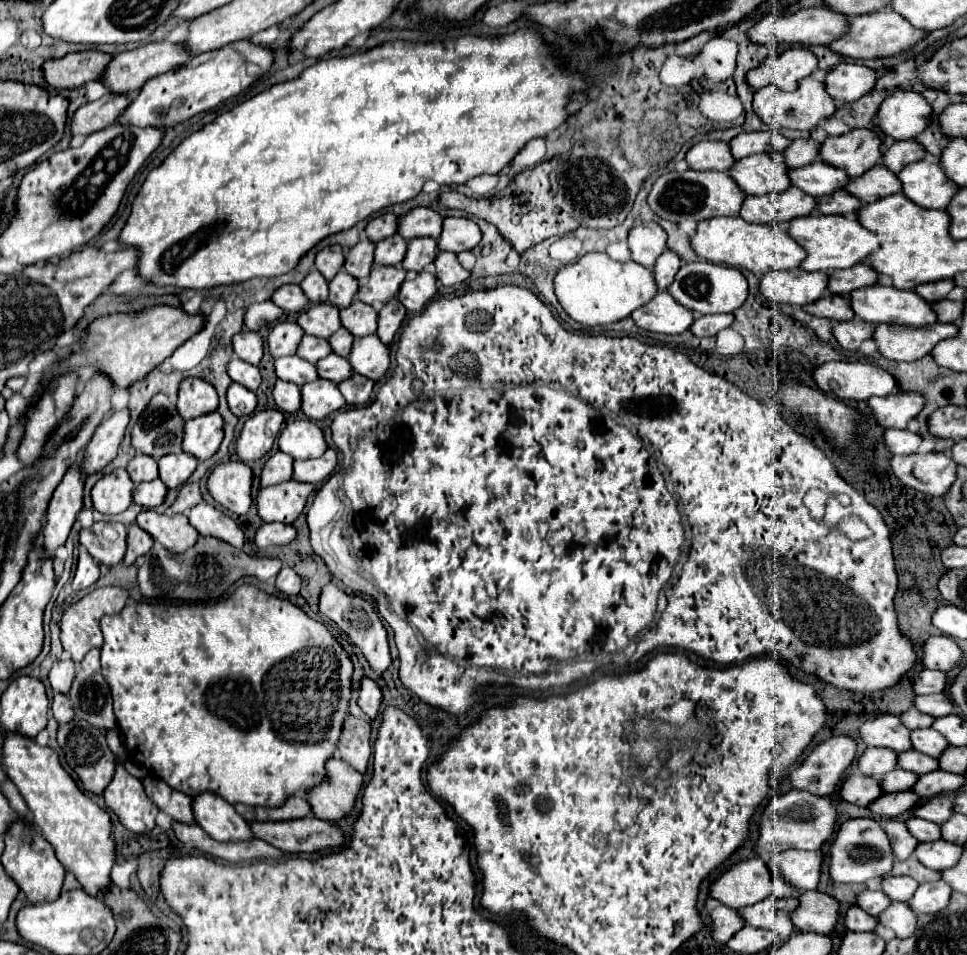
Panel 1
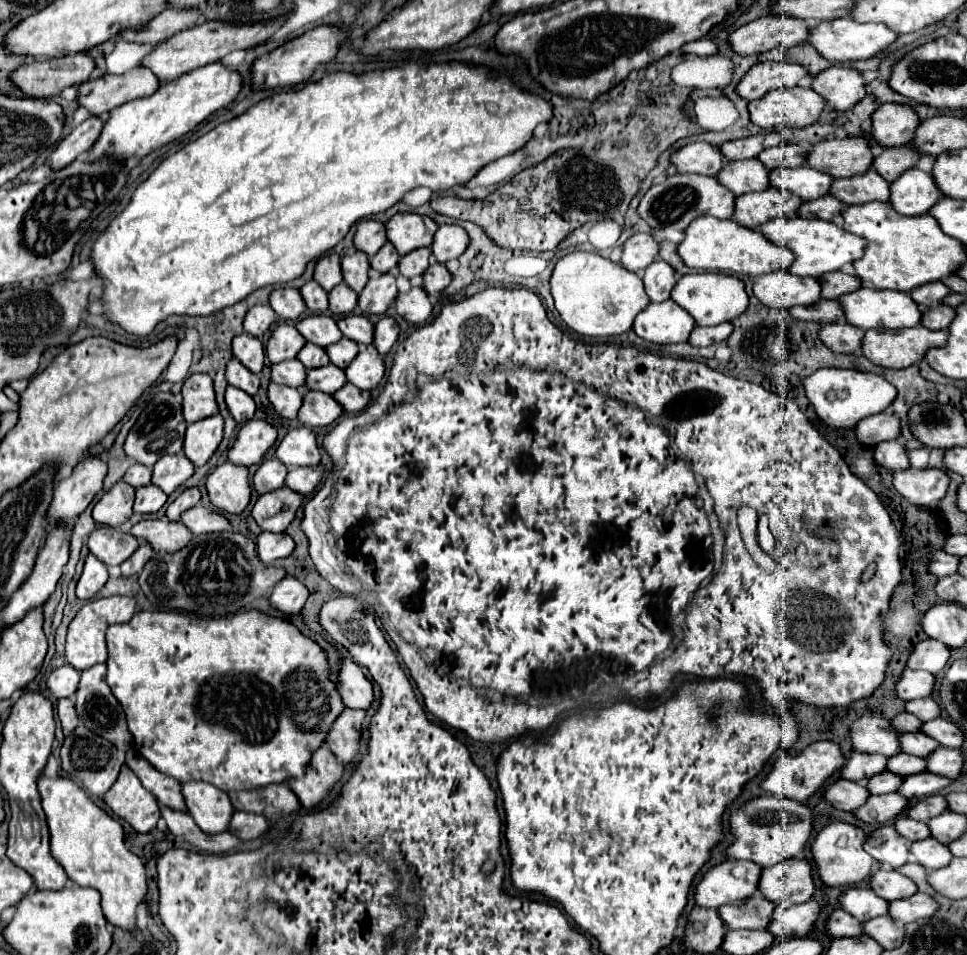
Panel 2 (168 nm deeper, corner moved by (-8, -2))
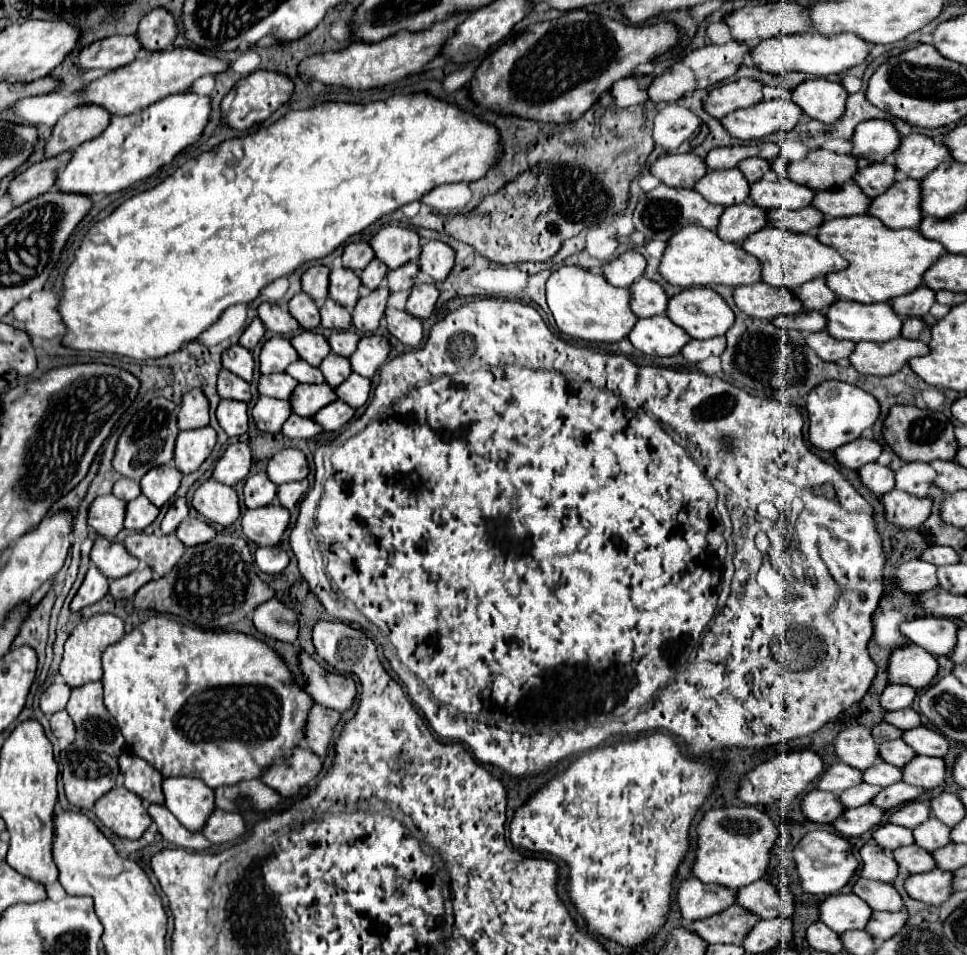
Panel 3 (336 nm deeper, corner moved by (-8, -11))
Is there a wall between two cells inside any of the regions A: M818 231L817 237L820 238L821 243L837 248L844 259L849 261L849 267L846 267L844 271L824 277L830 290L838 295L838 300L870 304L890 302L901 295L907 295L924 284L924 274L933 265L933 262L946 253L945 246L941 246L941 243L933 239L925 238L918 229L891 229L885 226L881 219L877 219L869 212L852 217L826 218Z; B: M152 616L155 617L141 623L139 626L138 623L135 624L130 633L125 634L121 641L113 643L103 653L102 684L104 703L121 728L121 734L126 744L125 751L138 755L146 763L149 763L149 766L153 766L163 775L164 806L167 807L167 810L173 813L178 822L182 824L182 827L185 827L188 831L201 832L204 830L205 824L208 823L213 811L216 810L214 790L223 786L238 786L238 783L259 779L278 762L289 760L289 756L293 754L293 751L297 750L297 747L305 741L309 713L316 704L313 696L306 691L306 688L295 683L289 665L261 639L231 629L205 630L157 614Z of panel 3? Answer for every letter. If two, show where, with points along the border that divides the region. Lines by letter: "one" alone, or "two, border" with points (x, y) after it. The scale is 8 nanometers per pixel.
A: one
B: two, border (164, 778), (198, 778), (213, 790)

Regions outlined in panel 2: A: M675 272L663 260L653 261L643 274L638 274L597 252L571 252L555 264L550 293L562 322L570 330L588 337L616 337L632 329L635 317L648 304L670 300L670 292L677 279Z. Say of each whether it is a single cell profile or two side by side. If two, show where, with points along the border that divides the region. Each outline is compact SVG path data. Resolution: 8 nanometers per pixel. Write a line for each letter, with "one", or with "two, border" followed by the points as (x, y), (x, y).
A: two, border (641, 274), (644, 292), (650, 302)

